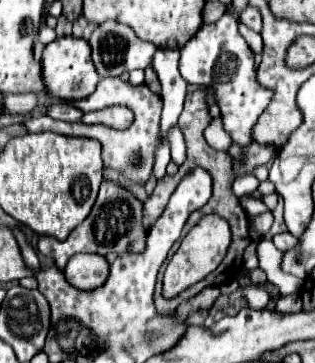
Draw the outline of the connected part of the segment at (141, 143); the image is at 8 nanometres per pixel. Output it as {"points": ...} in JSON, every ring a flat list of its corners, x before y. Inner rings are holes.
{"points":[[100,81,96,91,82,101,74,101,74,107,82,109,84,113,90,109,102,109,102,107,110,107,110,105,128,105,134,111,134,123,128,129,122,131,114,131,110,127,104,125,84,125,82,121,76,123,66,123,66,121,56,121,52,117,30,117,24,121,24,127,28,129,28,133,40,133,40,131,52,131,52,133,60,133,60,135,78,135,78,137,92,137,96,141,100,141,102,145,102,159,106,167,118,169,122,175,126,175,132,181,138,183,146,183,150,173,152,173,152,165,154,165,154,145,158,143,158,123,160,123,160,111,162,111,162,99,158,95,154,95,146,85,140,87,132,87,126,81]]}

